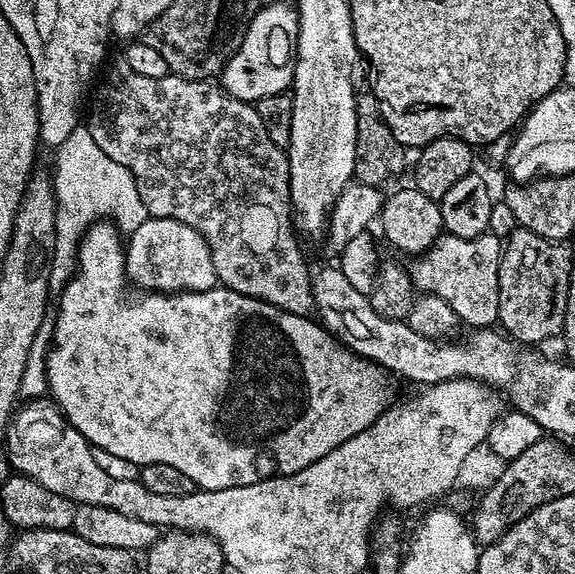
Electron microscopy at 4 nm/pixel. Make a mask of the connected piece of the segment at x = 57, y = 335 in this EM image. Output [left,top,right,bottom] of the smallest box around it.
[46,220,391,490]

